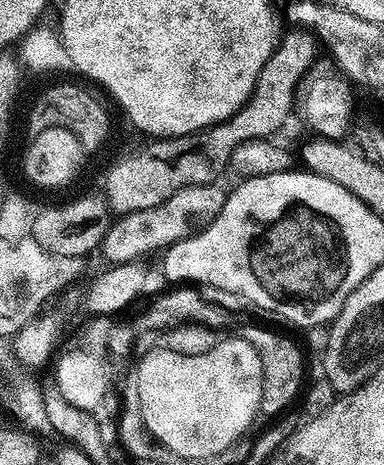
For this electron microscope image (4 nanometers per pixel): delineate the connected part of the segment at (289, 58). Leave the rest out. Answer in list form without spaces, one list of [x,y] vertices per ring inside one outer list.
[[[305,30],[288,31],[281,35],[274,54],[270,54],[266,66],[262,66],[262,74],[258,74],[252,96],[229,120],[211,124],[208,128],[185,136],[153,139],[144,149],[141,147],[136,156],[126,164],[121,163],[120,168],[115,167],[109,180],[111,191],[106,195],[113,213],[146,210],[150,206],[166,202],[170,194],[186,186],[219,181],[224,167],[227,169],[231,165],[232,155],[234,150],[238,150],[238,146],[242,146],[247,140],[267,140],[274,136],[278,128],[293,115],[296,83],[318,58],[316,36]]]

